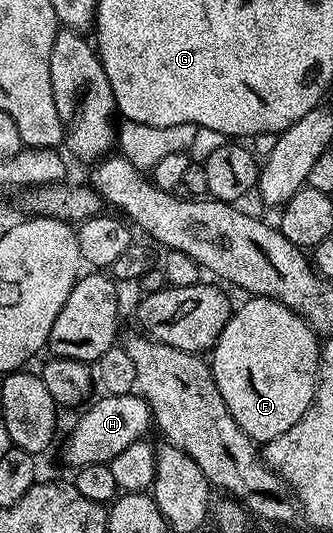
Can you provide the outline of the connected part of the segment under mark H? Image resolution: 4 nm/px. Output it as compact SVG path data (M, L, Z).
M128 392L122 396L102 395L102 400L94 399L89 409L73 424L73 433L65 444L65 460L73 470L92 464L108 464L122 450L127 450L131 442L142 439L151 428L152 412L148 402Z

